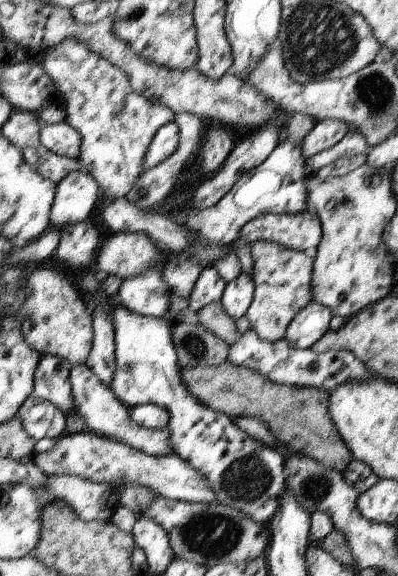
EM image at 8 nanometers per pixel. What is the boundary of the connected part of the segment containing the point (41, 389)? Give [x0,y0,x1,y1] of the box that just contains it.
[34,354,76,416]

